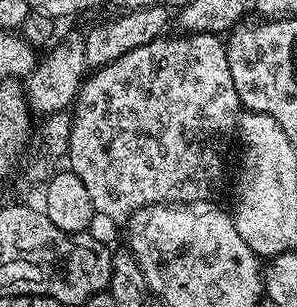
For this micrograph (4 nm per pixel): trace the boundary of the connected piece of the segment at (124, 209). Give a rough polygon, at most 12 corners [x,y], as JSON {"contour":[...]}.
{"contour":[[187,32],[93,69],[68,168],[99,217],[213,197],[243,111]]}

